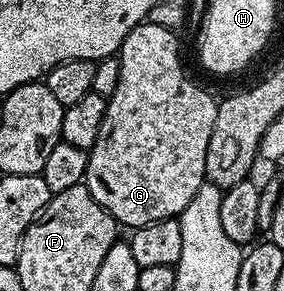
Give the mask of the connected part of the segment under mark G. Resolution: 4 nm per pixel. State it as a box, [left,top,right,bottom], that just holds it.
[83,23,218,227]

